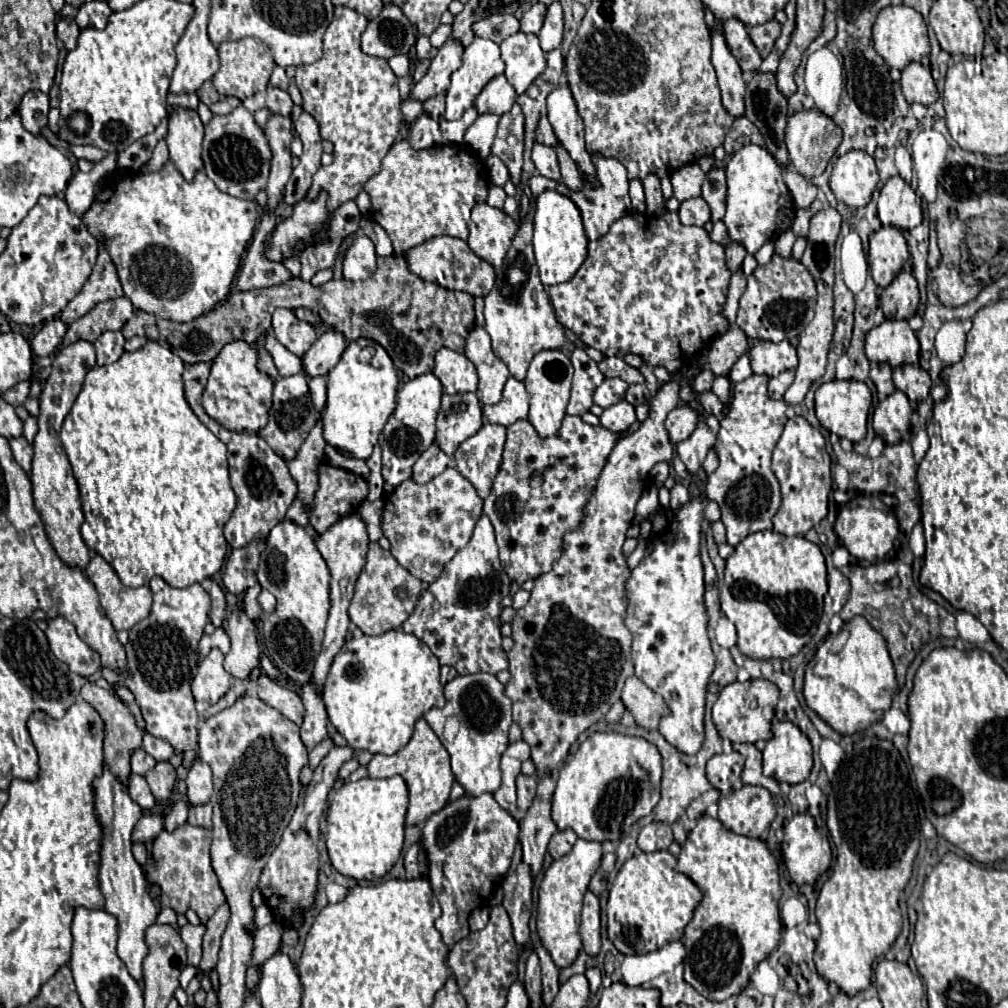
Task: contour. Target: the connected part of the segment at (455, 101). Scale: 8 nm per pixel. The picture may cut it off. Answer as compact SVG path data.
M474 38L464 50L462 68L452 74L450 90L446 90L446 120L458 120L468 110L482 88L494 76L504 72L500 50L492 40Z

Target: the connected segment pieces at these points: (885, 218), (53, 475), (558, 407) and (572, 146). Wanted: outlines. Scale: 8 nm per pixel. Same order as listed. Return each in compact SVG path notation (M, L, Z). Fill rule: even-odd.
M892 176L878 198L878 218L884 226L912 230L922 224L922 200L900 176Z
M78 340L68 344L66 348L60 348L56 352L56 358L52 362L52 372L40 392L40 414L38 414L38 434L34 438L34 458L32 458L32 496L34 504L42 514L42 520L46 524L46 532L52 540L54 550L58 556L70 564L70 566L80 566L86 568L90 556L88 556L88 546L84 544L80 536L80 526L84 522L82 514L82 502L80 502L80 492L76 478L72 474L68 456L60 444L58 432L60 424L64 422L64 416L70 412L86 372L96 364L96 350L90 342Z
M544 350L534 356L528 374L524 378L526 390L530 394L530 410L528 420L536 428L540 436L552 436L558 432L562 418L566 414L566 404L570 398L570 386L572 386L572 362L570 358L560 350Z
M568 84L558 86L548 94L546 106L548 120L554 128L556 138L564 144L576 164L584 164L584 168L588 168L588 156L584 156L584 124L576 110L576 100L572 98Z

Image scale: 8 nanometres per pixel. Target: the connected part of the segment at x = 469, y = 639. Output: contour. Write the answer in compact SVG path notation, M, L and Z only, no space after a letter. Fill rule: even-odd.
M486 514L480 516L470 542L446 562L438 580L434 580L420 596L414 612L402 624L404 632L424 640L438 656L442 666L452 666L458 674L488 672L498 674L508 668L508 656L502 650L500 612L502 600L510 592L510 578L506 576L494 538L492 522Z

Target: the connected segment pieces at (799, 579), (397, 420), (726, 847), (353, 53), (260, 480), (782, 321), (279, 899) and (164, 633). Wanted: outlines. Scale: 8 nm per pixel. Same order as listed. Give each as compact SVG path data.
M762 530L762 532L754 532L750 536L746 536L734 550L734 554L730 558L726 558L726 574L724 574L724 586L720 590L720 606L722 606L722 612L726 614L726 618L730 622L734 622L736 630L738 630L738 648L744 656L750 656L750 658L758 658L758 660L770 660L770 658L790 658L790 656L796 656L804 644L816 634L816 626L818 626L818 620L822 616L822 598L824 594L828 592L828 584L826 584L826 564L824 564L824 556L820 552L820 548L814 544L814 542L808 542L804 536L794 536L794 538L788 538L784 534L778 534L774 530Z
M422 374L414 380L408 380L396 394L396 408L390 414L382 434L380 434L380 446L382 446L382 476L384 476L384 492L390 494L394 488L398 488L404 480L412 476L412 466L418 460L418 456L434 442L434 422L440 408L440 396L442 396L442 384L434 374Z
M702 814L696 820L696 826L688 832L686 842L682 844L676 870L686 874L696 886L700 886L704 894L682 938L688 952L684 960L684 978L702 996L716 1002L726 1000L738 994L750 982L750 974L756 968L756 964L766 960L780 942L782 924L780 924L778 902L782 896L782 888L780 888L776 858L770 854L768 846L762 840L734 834L726 830L718 818Z
M334 8L334 20L324 32L324 54L314 64L296 68L296 86L302 94L304 112L312 114L320 124L324 140L334 144L334 162L320 166L312 176L312 184L304 200L314 200L324 190L328 194L326 208L332 214L338 206L354 200L368 178L380 172L382 158L400 134L404 116L400 110L402 98L398 94L398 76L386 60L368 56L360 50L360 34L368 20L350 10Z
M212 360L186 364L184 390L186 390L186 400L188 400L190 408L194 410L194 414L200 418L200 422L228 446L230 482L236 492L238 504L236 504L236 510L232 512L230 520L224 526L224 536L232 548L242 548L250 540L266 536L284 518L286 510L290 508L290 504L294 502L294 498L298 494L298 486L296 486L296 480L290 476L286 462L280 460L280 456L276 456L272 452L272 448L268 448L268 444L264 444L264 438L260 438L258 434L232 432L206 414L200 398L206 388L206 380L208 380L212 364L214 364Z
M774 252L768 264L758 264L756 270L748 276L748 286L740 298L736 324L752 340L792 340L796 338L812 320L814 304L818 292L812 274L798 260L782 258Z
M334 746L324 756L324 760L314 770L312 782L302 788L300 804L296 806L296 812L294 812L288 828L284 830L282 842L278 844L278 848L272 852L270 860L264 866L258 888L262 890L264 902L274 912L278 922L280 920L296 920L296 916L292 916L292 912L296 912L296 908L300 908L300 920L296 920L296 928L300 928L304 912L314 902L316 876L318 876L318 848L316 848L316 844L320 838L320 820L324 816L324 810L328 808L328 792L332 790L332 784L338 778L338 770L352 756L354 756L354 750L350 746L342 746L342 748Z
M160 576L150 580L150 590L154 600L150 616L134 624L128 632L130 640L124 646L128 660L126 674L102 668L102 676L108 684L126 686L134 694L146 720L146 732L170 742L174 754L182 754L182 766L190 768L198 760L198 714L190 684L200 662L198 642L208 622L210 596L200 584L178 590L160 580Z

